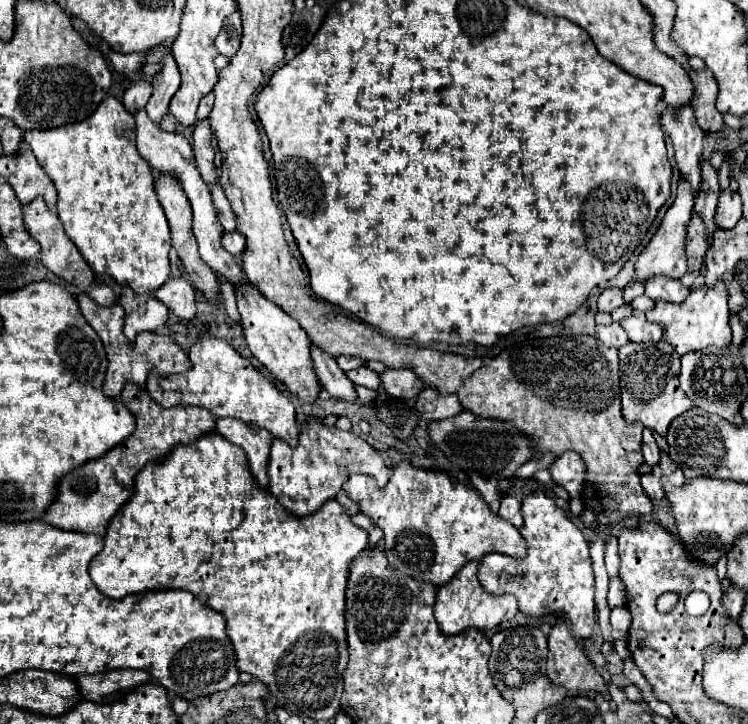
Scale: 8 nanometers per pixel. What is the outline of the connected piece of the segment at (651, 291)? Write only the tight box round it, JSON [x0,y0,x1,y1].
[644,275,690,303]

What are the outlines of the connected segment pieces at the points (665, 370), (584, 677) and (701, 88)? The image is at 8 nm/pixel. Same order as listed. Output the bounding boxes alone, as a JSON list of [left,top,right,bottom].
[[618,341,692,435],[548,619,608,695],[688,69,724,133]]

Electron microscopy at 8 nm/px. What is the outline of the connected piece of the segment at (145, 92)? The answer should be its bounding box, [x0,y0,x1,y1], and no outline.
[122,81,152,113]

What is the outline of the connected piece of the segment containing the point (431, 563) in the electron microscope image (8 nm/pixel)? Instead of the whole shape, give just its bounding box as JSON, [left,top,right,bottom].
[344,461,526,587]

